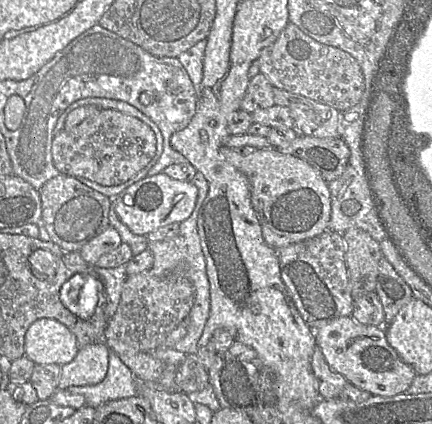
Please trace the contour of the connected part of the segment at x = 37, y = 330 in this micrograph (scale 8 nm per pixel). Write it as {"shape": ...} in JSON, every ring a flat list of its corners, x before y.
{"shape":[[38,319,25,335,25,356,36,365,63,366,73,361,79,349,75,335,55,319]]}

